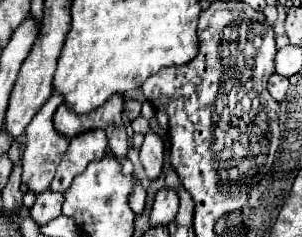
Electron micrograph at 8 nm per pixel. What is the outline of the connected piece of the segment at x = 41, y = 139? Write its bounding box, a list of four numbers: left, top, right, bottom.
[23,94,69,196]

